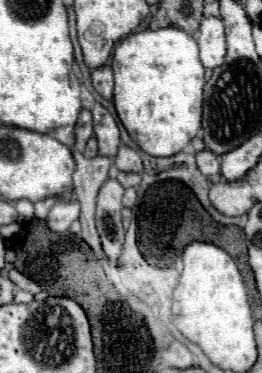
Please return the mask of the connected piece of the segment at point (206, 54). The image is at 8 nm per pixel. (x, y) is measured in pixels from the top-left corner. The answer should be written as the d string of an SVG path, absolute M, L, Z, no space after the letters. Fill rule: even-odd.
M204 17L200 23L198 33L200 45L200 61L208 69L220 67L226 55L226 37L224 37L224 23L216 17Z

